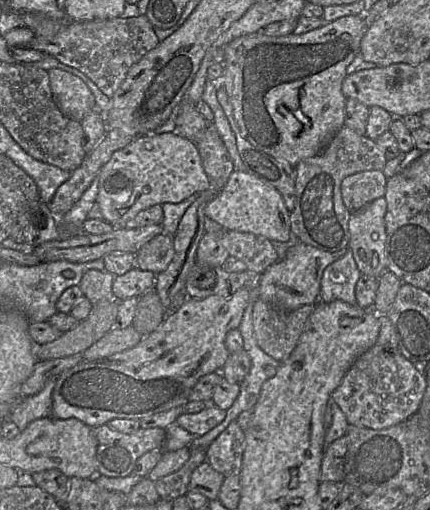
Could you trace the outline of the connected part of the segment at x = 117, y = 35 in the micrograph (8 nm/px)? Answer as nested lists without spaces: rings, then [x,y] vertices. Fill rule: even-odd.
[[[146,16],[69,22],[54,37],[34,36],[26,46],[44,52],[89,77],[110,99],[123,83],[129,69],[160,43]]]

